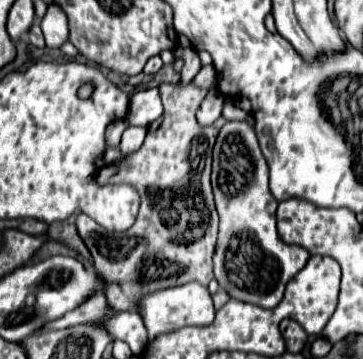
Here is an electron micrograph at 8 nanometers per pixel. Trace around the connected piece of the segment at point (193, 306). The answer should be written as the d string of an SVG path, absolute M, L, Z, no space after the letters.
M187 283L187 285L147 293L143 297L139 297L137 313L141 315L141 319L147 327L147 335L149 335L147 343L153 343L155 335L177 331L187 325L209 325L215 319L215 307L213 307L211 295L209 295L207 287L203 287L199 283Z

